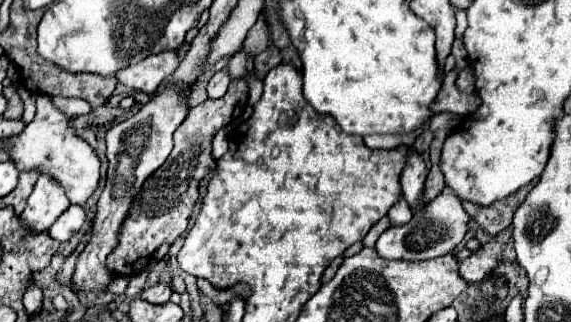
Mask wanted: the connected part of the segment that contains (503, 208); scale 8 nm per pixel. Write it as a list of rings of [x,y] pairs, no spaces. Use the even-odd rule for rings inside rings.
[[[533,180],[531,184],[519,188],[515,194],[495,202],[495,204],[489,204],[489,206],[477,206],[477,204],[471,204],[471,202],[463,202],[463,208],[465,210],[477,210],[473,214],[475,222],[487,232],[487,234],[497,234],[501,232],[507,224],[511,224],[513,220],[513,214],[515,214],[515,208],[519,208],[519,204],[527,198],[527,194],[533,190],[537,182]]]

